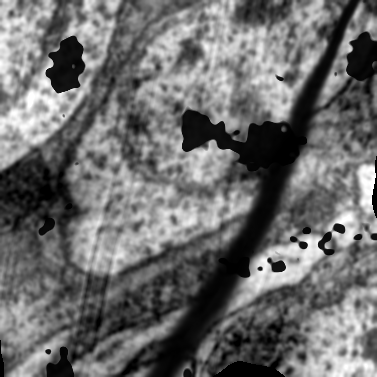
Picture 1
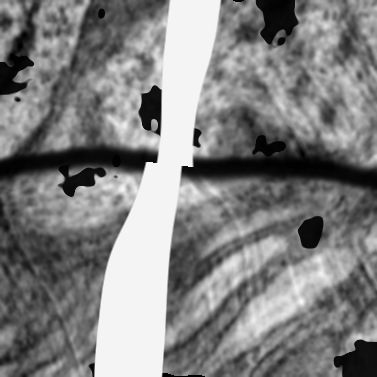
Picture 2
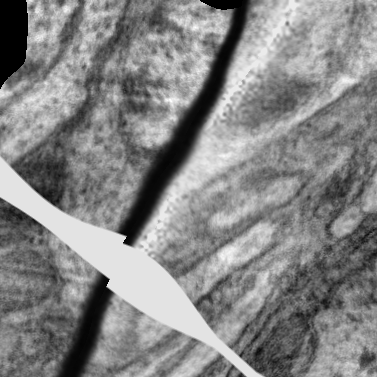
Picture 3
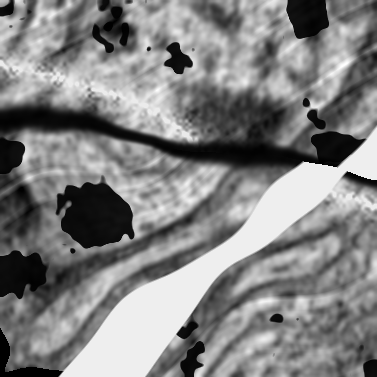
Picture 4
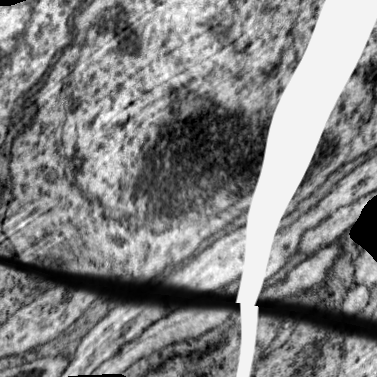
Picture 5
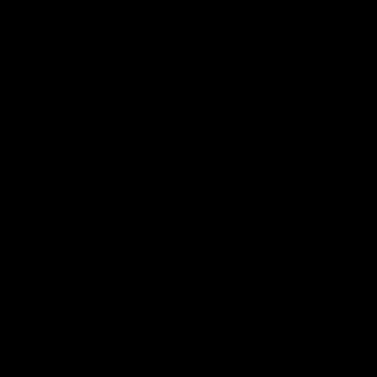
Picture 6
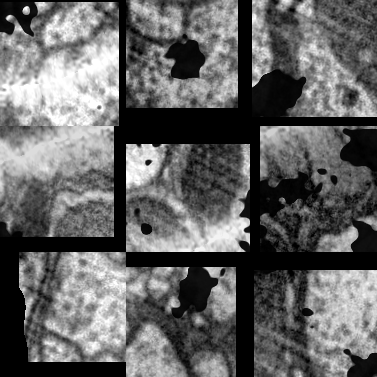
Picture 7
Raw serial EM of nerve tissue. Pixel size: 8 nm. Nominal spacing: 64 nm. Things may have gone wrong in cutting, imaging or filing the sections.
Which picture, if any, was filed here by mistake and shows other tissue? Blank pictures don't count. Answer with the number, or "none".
7

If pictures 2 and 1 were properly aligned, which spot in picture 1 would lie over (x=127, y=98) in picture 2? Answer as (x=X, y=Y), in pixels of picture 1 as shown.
(x=169, y=82)

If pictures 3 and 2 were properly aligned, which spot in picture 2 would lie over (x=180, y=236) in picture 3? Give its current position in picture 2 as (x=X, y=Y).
(x=220, y=228)

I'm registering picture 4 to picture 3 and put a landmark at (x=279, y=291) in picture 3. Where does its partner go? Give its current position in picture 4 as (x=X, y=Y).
(x=319, y=325)

